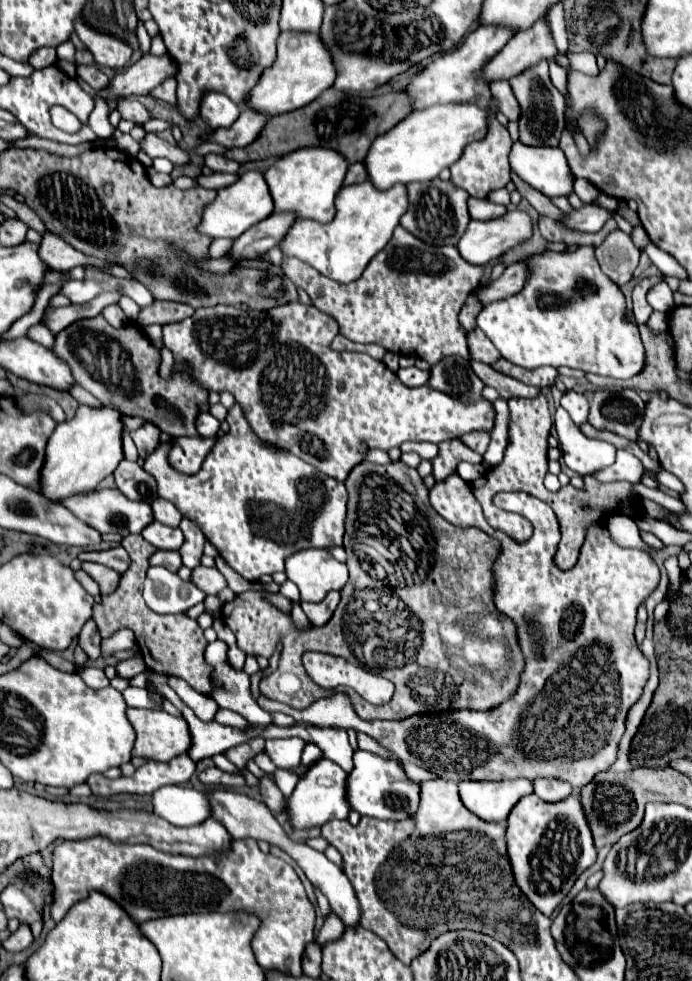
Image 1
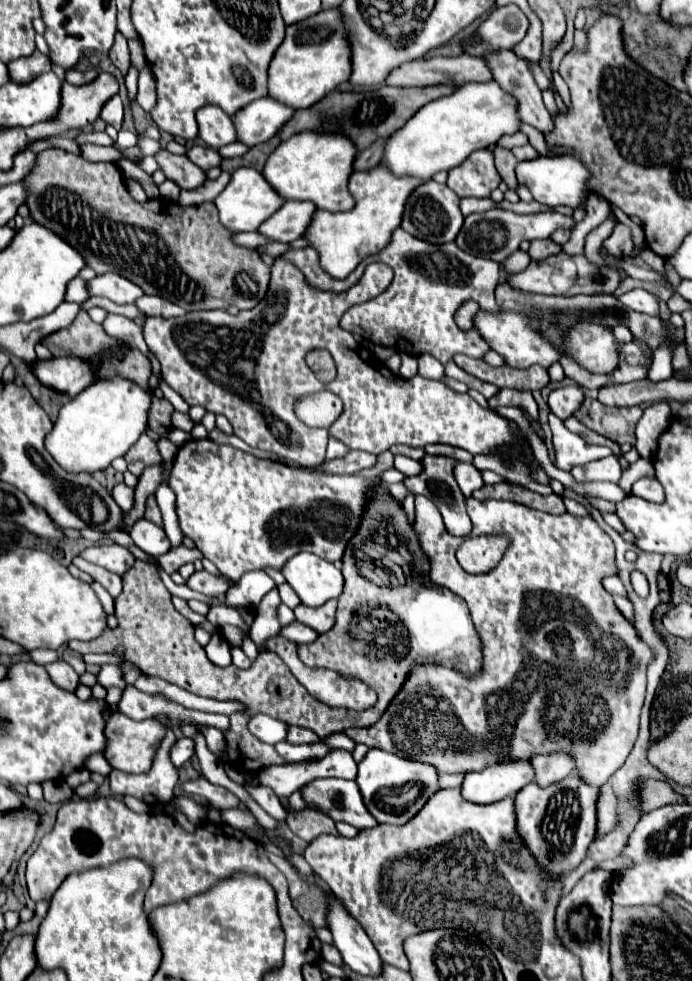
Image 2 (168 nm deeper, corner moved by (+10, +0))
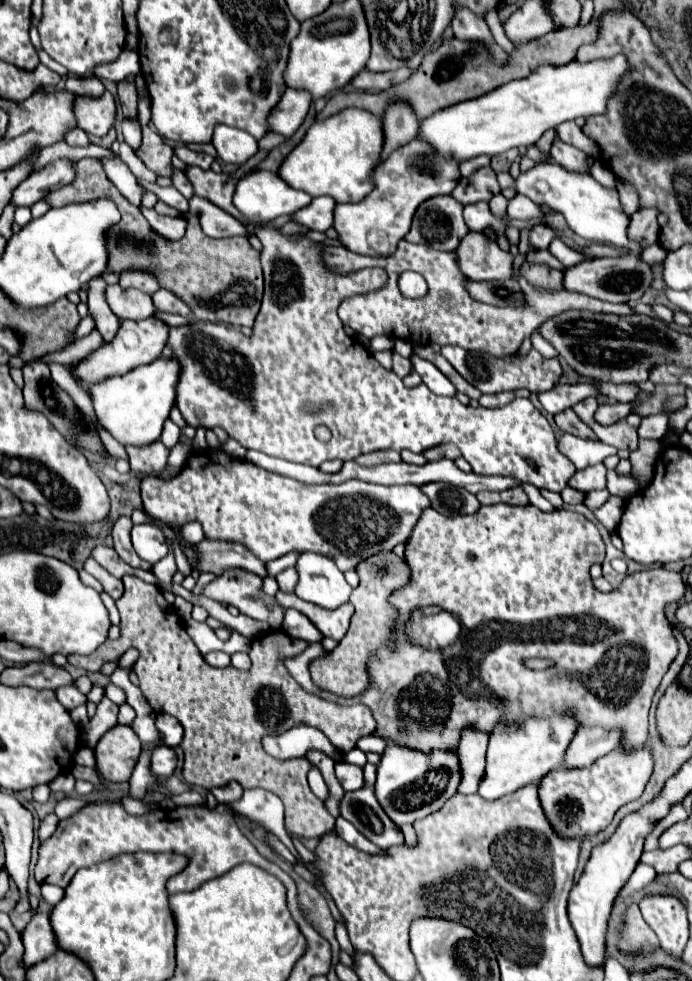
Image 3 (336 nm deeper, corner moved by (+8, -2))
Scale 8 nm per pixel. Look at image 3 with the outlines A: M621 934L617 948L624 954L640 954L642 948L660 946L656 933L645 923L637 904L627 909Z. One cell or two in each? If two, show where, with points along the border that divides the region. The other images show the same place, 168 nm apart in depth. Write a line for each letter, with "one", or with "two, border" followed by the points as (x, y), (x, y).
A: one

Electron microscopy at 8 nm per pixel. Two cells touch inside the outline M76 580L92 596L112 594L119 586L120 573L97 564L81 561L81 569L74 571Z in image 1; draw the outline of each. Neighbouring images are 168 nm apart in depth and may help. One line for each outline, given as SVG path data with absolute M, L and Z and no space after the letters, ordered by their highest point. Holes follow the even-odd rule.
M81 561L81 569L98 583L101 595L112 594L119 586L121 575L111 568L95 562Z
M79 569L74 571L76 580L82 585L84 590L86 592L89 592L92 596L100 596L100 590L98 587L98 583L95 582L95 580L92 579L92 577L89 576L89 574L86 574L84 570Z

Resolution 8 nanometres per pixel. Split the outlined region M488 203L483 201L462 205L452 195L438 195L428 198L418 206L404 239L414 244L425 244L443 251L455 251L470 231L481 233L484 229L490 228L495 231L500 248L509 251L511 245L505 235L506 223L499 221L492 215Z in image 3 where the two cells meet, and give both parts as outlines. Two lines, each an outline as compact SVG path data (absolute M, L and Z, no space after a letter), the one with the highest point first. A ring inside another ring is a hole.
M438 195L418 206L404 239L443 251L455 251L469 233L463 205L452 195Z
M476 202L474 204L463 205L463 217L465 224L470 231L481 233L484 229L490 228L497 235L497 243L503 250L509 251L510 243L505 235L506 223L499 221L491 213L489 202Z

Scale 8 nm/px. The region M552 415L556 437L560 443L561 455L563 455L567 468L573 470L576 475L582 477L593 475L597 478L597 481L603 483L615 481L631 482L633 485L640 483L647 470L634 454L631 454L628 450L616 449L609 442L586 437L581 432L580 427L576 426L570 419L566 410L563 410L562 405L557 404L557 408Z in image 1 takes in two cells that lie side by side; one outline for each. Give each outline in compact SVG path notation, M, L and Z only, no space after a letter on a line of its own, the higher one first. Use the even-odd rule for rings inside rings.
M557 404L552 415L559 449L567 468L584 477L613 464L617 451L614 445L586 437L562 405Z
M617 449L613 464L605 470L597 471L593 477L603 483L625 481L634 485L640 483L645 472L647 470L634 454L628 450Z

